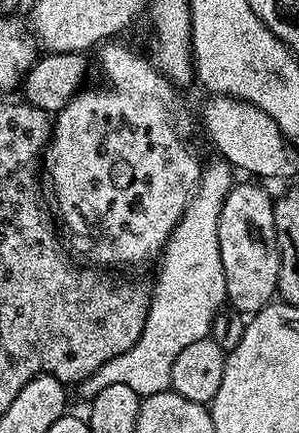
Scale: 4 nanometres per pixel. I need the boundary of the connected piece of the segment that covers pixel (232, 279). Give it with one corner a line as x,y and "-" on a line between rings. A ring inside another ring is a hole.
243,182
224,193
221,216
215,223
215,241
221,248
225,298
232,306
230,309
243,316
250,316
270,306
279,289
280,250
274,226
274,206
272,195
267,195
261,187
251,182

